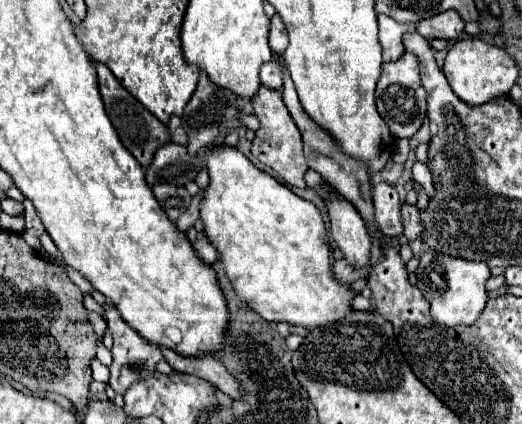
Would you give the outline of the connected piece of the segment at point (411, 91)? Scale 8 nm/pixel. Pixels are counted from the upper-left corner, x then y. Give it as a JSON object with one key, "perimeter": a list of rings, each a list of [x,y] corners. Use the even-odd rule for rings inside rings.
{"perimeter":[[[404,53],[394,63],[382,63],[382,75],[376,85],[376,107],[394,139],[410,139],[426,119],[426,91],[420,81],[420,69],[416,55]]]}

